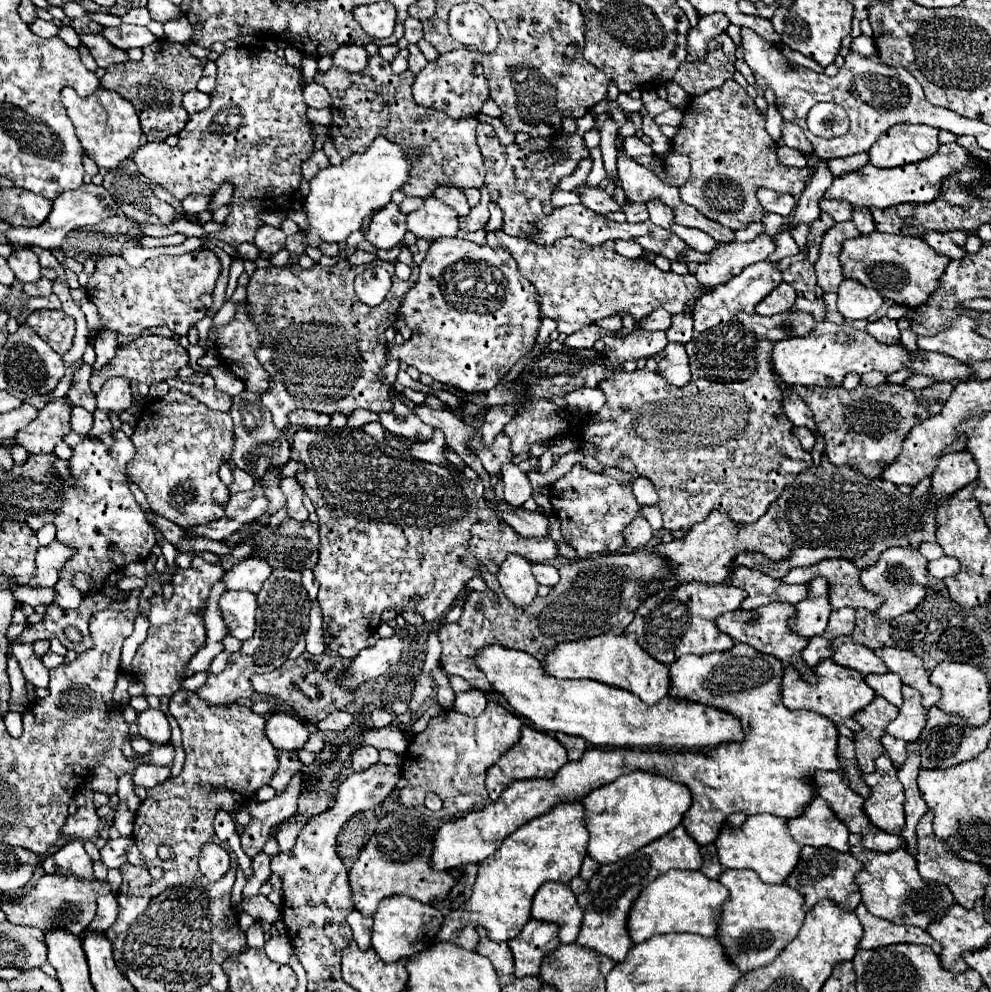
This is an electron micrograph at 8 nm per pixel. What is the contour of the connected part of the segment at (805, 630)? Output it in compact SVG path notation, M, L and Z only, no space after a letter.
M812 579L806 583L808 595L796 605L796 613L788 619L788 627L800 637L820 635L828 625L830 605L828 605L828 583L824 579Z

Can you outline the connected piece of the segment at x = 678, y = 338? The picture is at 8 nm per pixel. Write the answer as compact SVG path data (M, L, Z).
M678 313L672 317L672 329L666 331L668 341L676 343L688 343L692 339L692 315L690 313Z

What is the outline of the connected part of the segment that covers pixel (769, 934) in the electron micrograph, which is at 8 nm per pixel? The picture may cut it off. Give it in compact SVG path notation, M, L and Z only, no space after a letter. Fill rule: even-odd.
M724 869L720 883L730 891L730 899L722 905L722 917L716 931L716 939L724 947L726 957L740 969L740 973L748 973L750 969L772 963L778 951L788 945L788 941L796 937L802 927L804 897L800 897L800 893L788 885L768 885L760 881L760 877L750 869Z

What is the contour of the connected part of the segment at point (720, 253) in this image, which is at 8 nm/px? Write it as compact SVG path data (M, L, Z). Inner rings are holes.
M766 233L758 235L748 243L726 243L710 253L706 263L700 263L696 269L696 279L700 285L716 287L728 283L736 273L742 273L744 267L764 261L772 253L772 237Z

